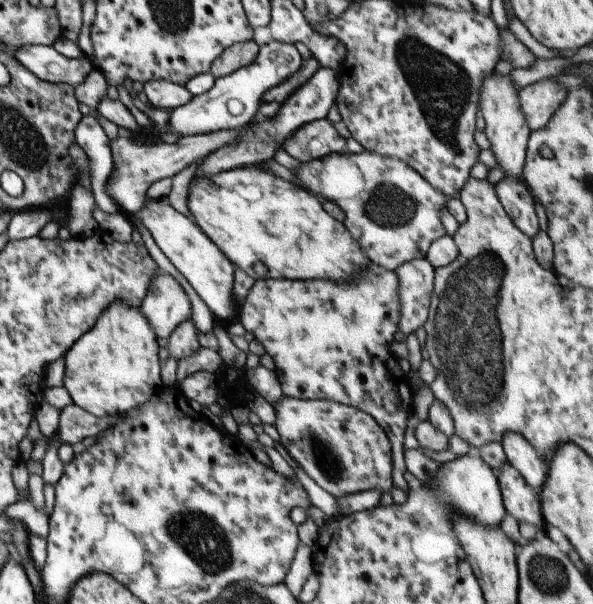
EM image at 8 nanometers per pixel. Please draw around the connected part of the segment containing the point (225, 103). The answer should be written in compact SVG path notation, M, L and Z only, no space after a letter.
M273 40L264 44L259 47L258 56L248 66L239 68L225 77L215 79L214 86L208 92L195 95L184 106L169 111L169 121L165 132L187 137L245 127L258 112L262 95L294 74L302 63L303 59L294 43Z

